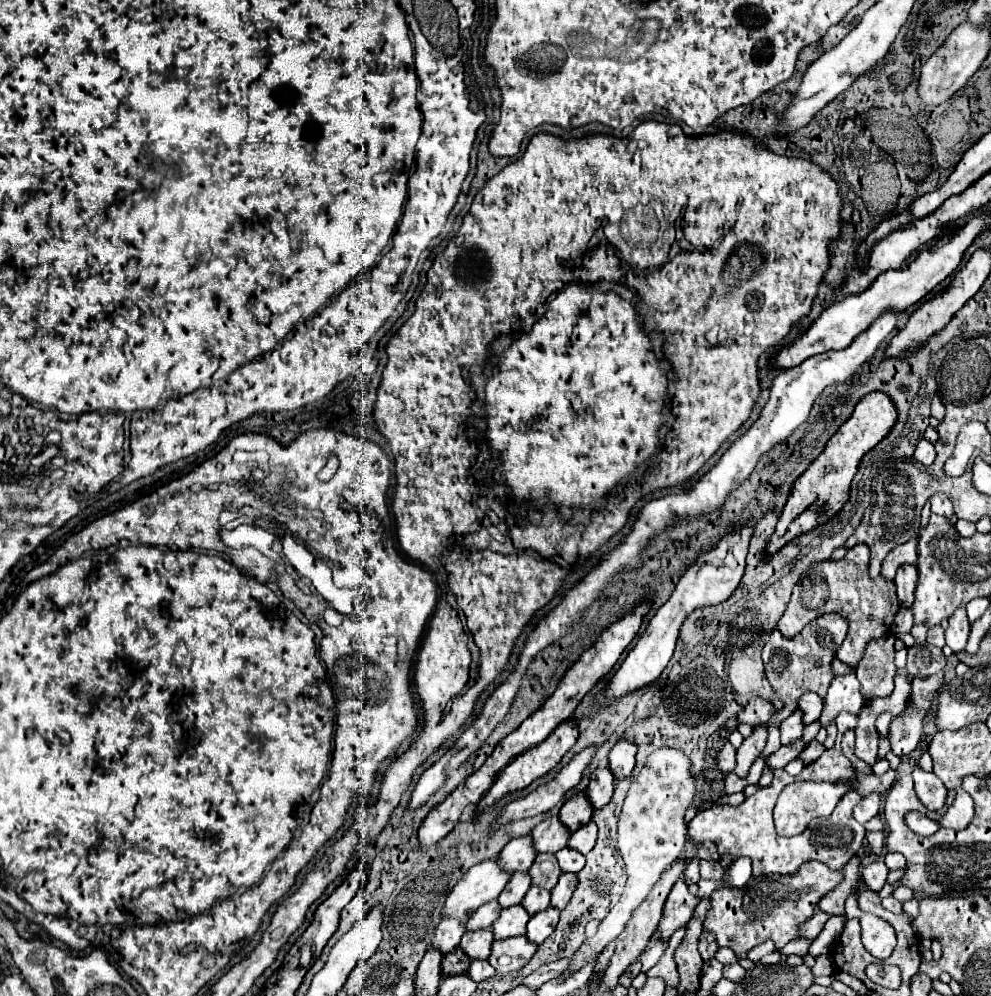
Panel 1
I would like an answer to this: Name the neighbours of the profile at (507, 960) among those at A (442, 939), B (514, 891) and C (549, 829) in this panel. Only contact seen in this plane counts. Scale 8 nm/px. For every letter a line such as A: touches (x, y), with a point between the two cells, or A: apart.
A: apart
B: apart
C: apart

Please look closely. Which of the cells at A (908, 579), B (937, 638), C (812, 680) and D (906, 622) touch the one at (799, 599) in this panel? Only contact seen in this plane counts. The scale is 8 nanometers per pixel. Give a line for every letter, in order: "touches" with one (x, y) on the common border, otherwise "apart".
A: touches (896, 594)
B: apart
C: touches (813, 620)
D: touches (893, 619)

